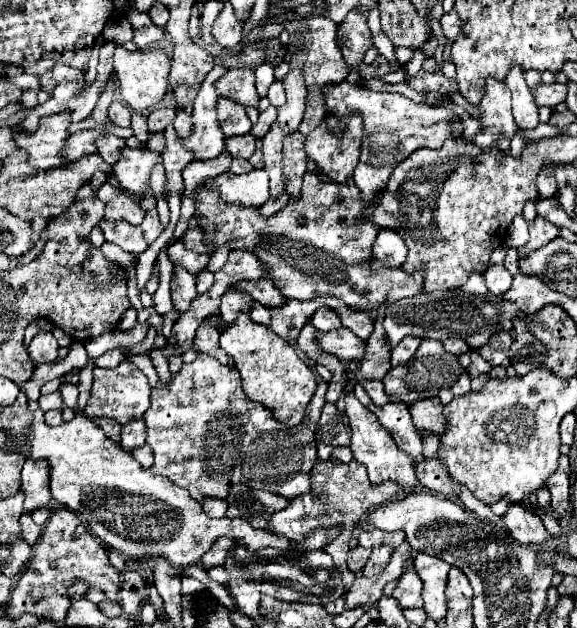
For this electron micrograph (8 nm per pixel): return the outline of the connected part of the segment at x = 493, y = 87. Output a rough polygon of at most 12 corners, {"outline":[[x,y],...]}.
{"outline":[[486,78],[478,122],[482,130],[468,140],[478,148],[498,146],[500,136],[518,130],[510,90],[496,78]]}

